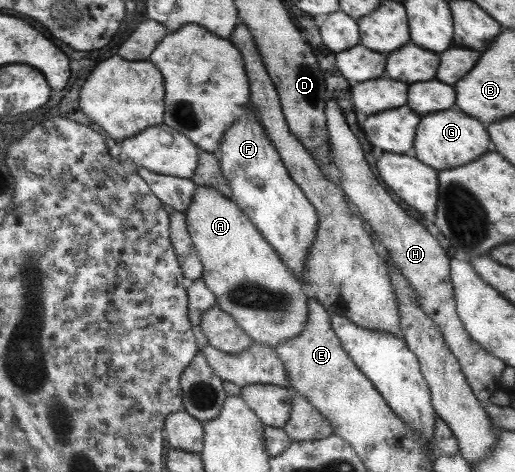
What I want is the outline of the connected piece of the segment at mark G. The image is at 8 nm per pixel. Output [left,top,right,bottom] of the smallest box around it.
[414,112,489,170]

